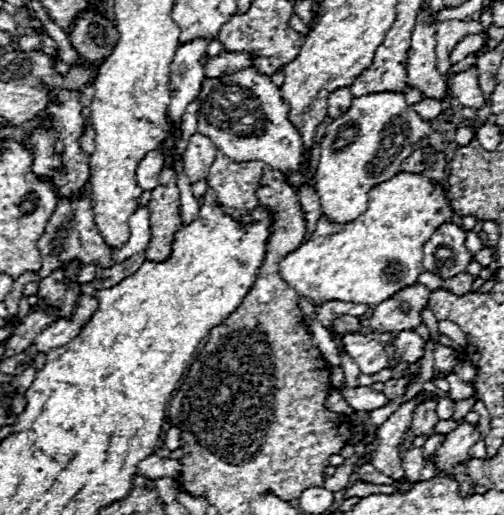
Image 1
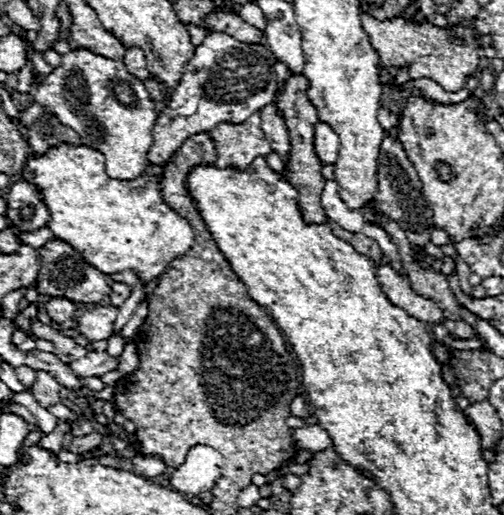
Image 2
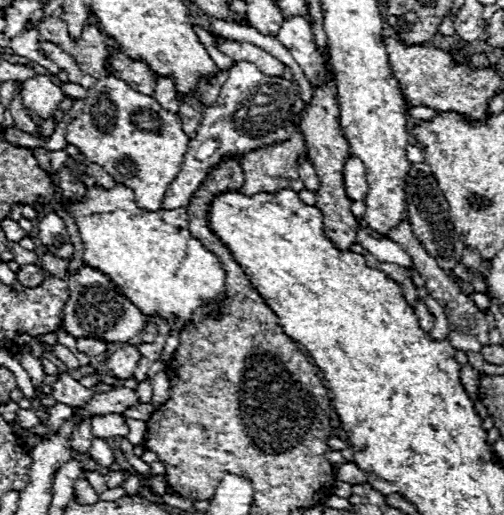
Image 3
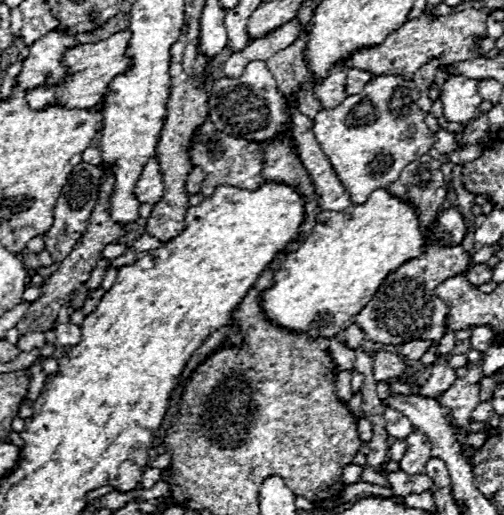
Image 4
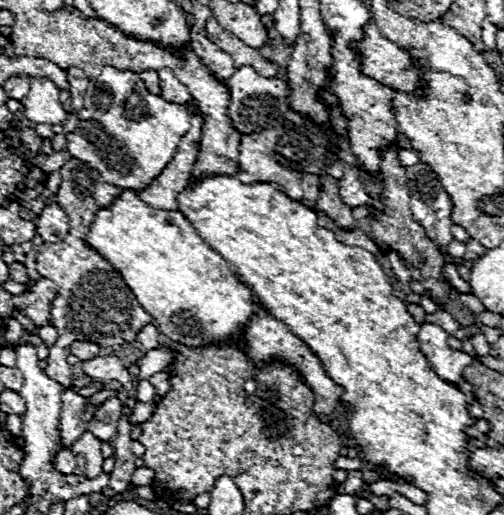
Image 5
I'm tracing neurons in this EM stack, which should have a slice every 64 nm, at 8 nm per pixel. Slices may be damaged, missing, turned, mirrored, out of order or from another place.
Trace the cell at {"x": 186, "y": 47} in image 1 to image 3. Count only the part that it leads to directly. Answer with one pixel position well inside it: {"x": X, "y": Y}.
{"x": 295, "y": 34}

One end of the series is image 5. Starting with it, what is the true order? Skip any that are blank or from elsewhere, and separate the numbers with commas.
5, 4, 3, 2, 1

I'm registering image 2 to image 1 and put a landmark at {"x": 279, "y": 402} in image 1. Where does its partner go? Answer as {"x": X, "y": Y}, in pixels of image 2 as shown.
{"x": 190, "y": 368}

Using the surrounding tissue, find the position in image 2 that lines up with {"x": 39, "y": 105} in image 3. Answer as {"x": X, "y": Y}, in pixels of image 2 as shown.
{"x": 10, "y": 68}

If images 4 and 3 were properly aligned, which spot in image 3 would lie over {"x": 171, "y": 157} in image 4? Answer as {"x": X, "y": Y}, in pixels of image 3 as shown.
{"x": 332, "y": 157}

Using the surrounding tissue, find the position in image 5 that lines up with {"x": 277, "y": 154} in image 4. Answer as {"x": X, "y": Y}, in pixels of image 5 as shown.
{"x": 226, "y": 154}

